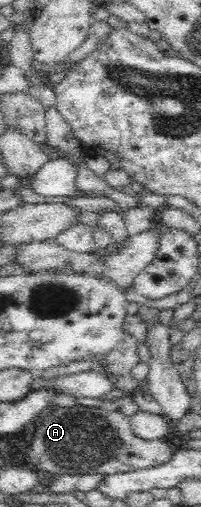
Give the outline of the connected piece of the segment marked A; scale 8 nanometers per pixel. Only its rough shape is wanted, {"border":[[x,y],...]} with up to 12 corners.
{"border":[[50,407],[29,461],[44,476],[170,462],[117,408]]}

